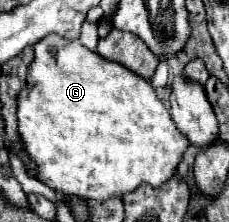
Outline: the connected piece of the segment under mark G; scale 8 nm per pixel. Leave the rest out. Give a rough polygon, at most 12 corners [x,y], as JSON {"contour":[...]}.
{"contour":[[34,45],[18,131],[38,179],[108,201],[190,141],[150,79]]}

